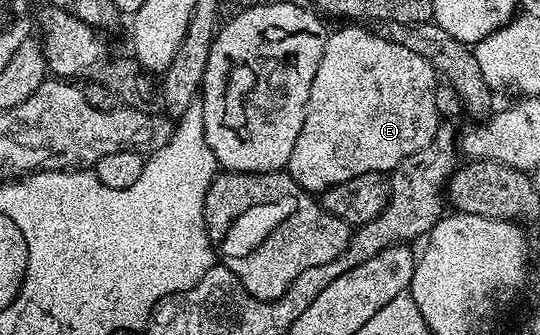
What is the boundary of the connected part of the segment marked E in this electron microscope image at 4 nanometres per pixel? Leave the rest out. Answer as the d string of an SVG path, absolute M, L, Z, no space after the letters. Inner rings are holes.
M345 24L342 30L337 30L328 35L323 48L323 60L319 60L319 72L315 72L315 80L311 80L311 96L307 96L307 112L303 120L303 128L299 128L299 140L295 140L295 148L291 148L287 173L300 184L305 190L310 192L320 192L331 188L335 184L343 184L343 180L351 180L368 170L378 172L392 172L395 167L407 156L427 148L427 144L433 142L437 134L439 125L439 115L435 106L437 97L436 88L439 83L437 73L423 60L423 56L415 56L415 52L410 52L408 48L403 48L386 38L380 38L372 29L360 30L360 25Z

